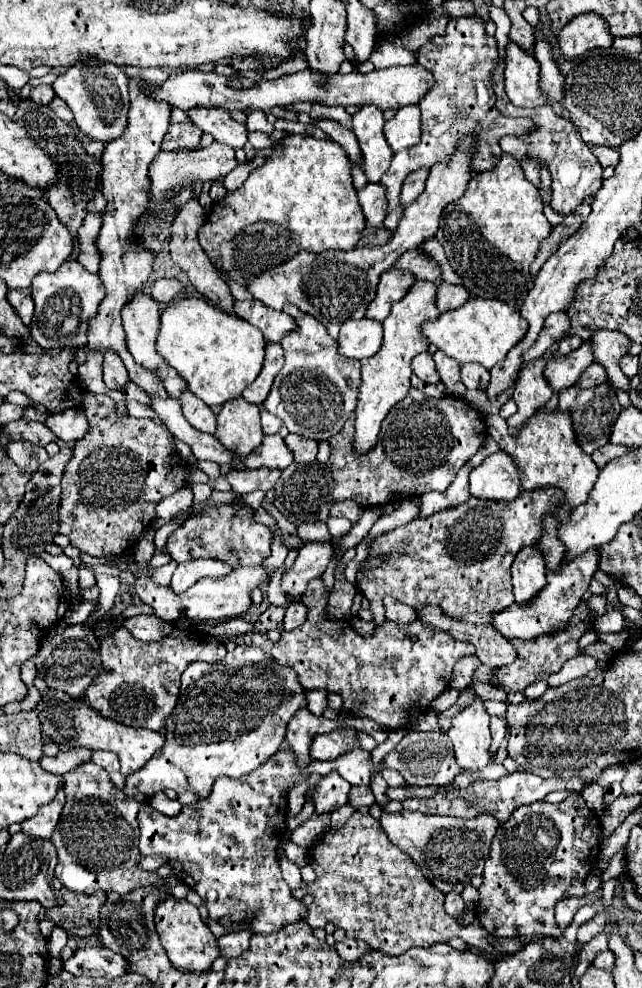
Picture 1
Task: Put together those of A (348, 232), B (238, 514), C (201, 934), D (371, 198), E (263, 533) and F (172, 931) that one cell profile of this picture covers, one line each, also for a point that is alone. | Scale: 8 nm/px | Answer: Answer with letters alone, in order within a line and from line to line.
A
B E
C F
D

